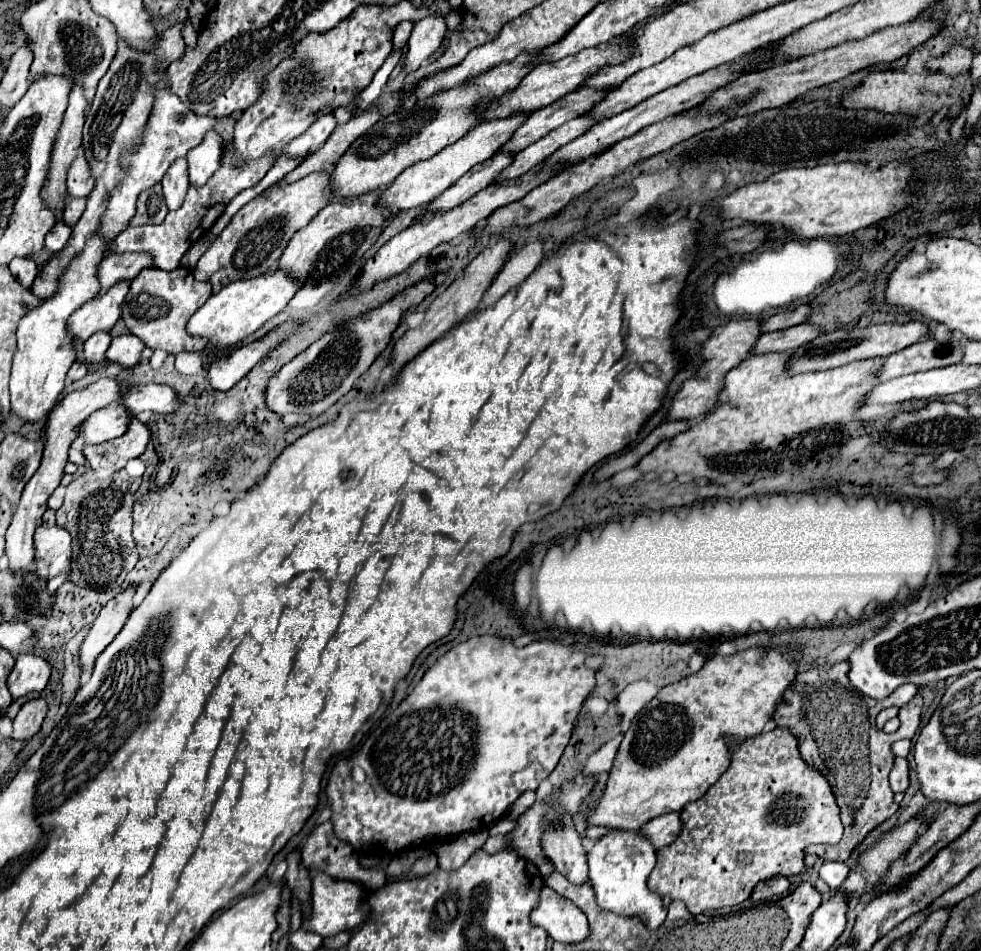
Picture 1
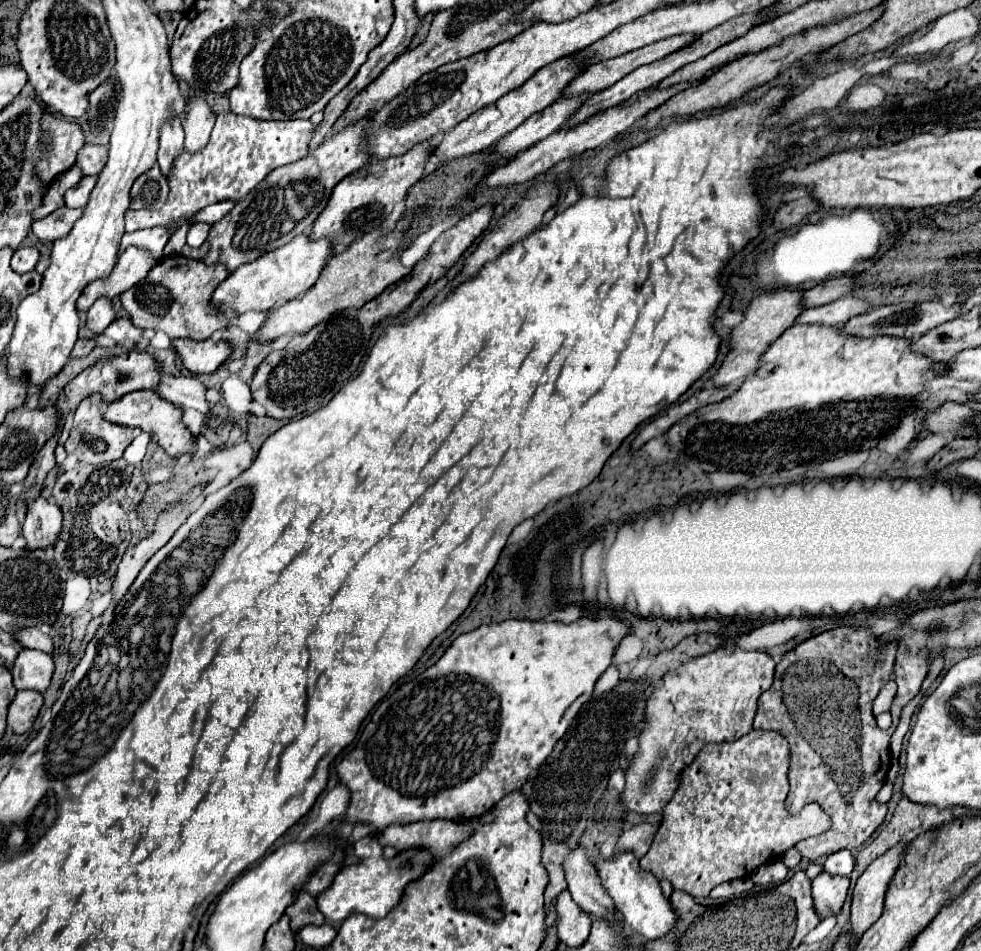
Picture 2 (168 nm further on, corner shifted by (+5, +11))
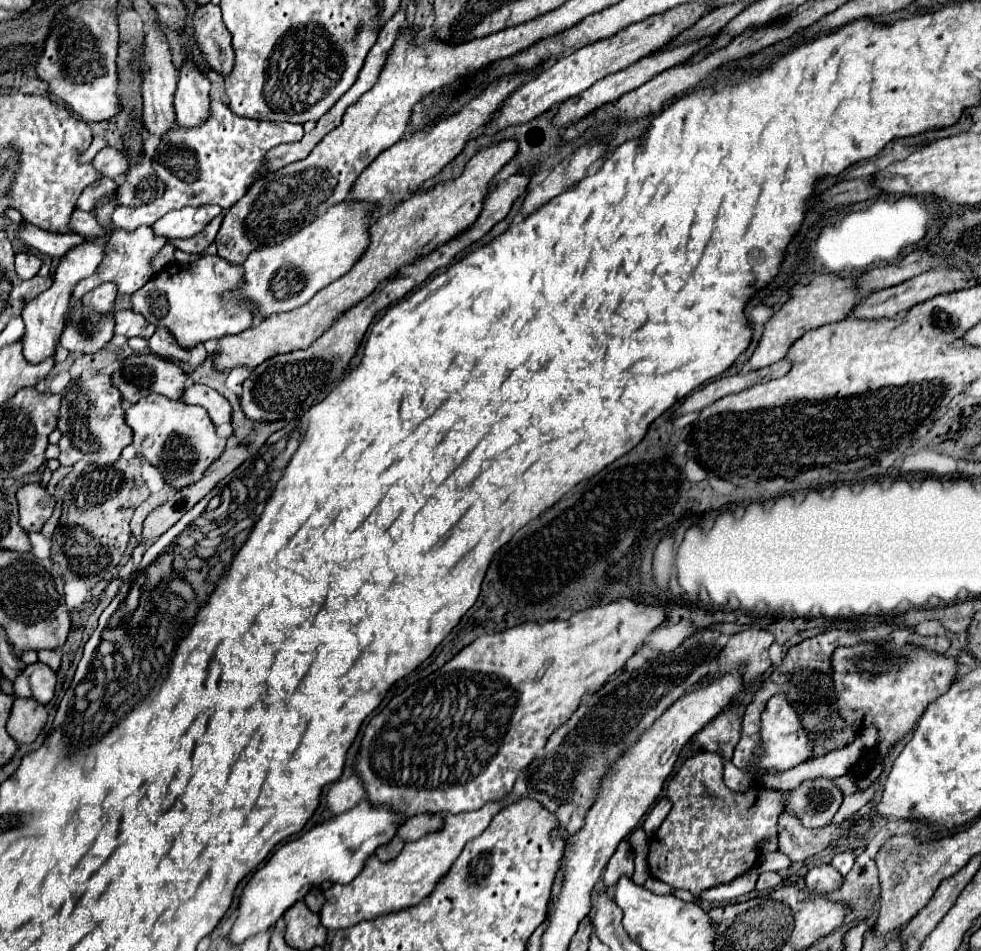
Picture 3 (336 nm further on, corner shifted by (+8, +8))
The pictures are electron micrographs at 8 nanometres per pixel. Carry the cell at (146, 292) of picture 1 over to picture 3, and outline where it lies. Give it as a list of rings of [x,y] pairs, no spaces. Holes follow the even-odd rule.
[[[204,255],[188,265],[172,263],[170,269],[152,277],[142,289],[132,293],[132,311],[142,313],[154,325],[168,327],[182,347],[192,347],[196,343],[206,343],[208,339],[236,335],[252,327],[256,317],[254,303],[246,299],[222,299],[224,293],[238,291],[242,285],[244,269],[240,265],[232,265],[218,255]]]

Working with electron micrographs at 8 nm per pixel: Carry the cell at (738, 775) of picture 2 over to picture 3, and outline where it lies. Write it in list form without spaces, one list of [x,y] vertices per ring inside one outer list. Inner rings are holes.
[[[700,753],[692,759],[688,759],[678,775],[670,781],[666,797],[672,801],[672,811],[656,831],[656,835],[650,841],[650,853],[648,853],[648,869],[654,879],[660,879],[668,883],[674,889],[686,889],[694,897],[698,893],[734,881],[744,871],[756,867],[758,863],[758,843],[776,835],[776,823],[778,815],[782,813],[784,805],[784,793],[782,791],[770,791],[764,785],[754,785],[746,793],[732,793],[724,781],[724,759],[718,753]]]

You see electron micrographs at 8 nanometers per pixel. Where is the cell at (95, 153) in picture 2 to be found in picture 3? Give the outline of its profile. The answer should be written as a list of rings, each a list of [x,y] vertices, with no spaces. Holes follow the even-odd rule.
[[[104,147],[96,159],[92,161],[94,169],[100,171],[104,177],[110,177],[110,179],[116,179],[116,177],[122,177],[126,171],[128,171],[128,157],[124,151],[118,151],[114,147]]]

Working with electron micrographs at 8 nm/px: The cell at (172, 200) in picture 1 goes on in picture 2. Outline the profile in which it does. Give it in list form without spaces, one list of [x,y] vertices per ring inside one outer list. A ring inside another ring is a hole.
[[[177,118],[167,122],[161,128],[161,144],[159,144],[159,166],[163,176],[171,174],[171,164],[175,164],[175,156],[183,152],[183,128]]]

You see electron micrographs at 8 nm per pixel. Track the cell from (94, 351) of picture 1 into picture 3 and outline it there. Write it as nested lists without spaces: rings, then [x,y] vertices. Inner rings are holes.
[[[102,283],[100,287],[88,291],[88,295],[82,297],[84,305],[90,305],[94,311],[98,313],[110,313],[114,307],[114,299],[116,299],[116,285],[114,283]]]

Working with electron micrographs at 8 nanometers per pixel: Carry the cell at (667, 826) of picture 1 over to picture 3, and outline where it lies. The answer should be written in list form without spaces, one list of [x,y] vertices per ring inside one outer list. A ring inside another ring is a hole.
[[[622,841],[606,865],[606,871],[602,877],[604,887],[614,887],[622,875],[632,877],[632,873],[634,873],[634,855],[630,851],[628,841]]]

